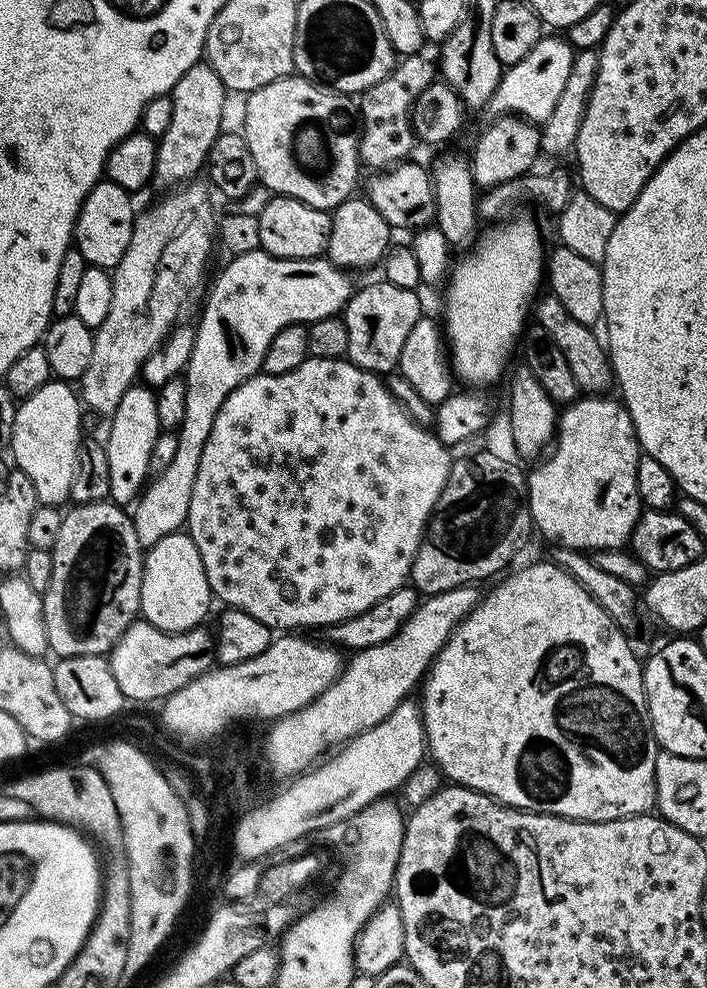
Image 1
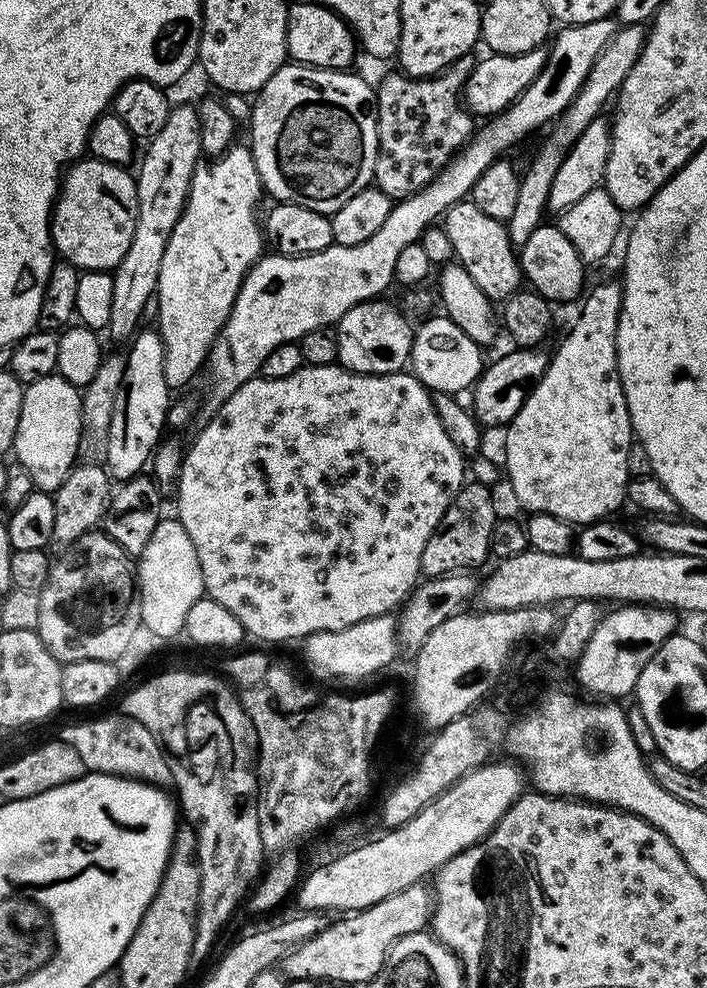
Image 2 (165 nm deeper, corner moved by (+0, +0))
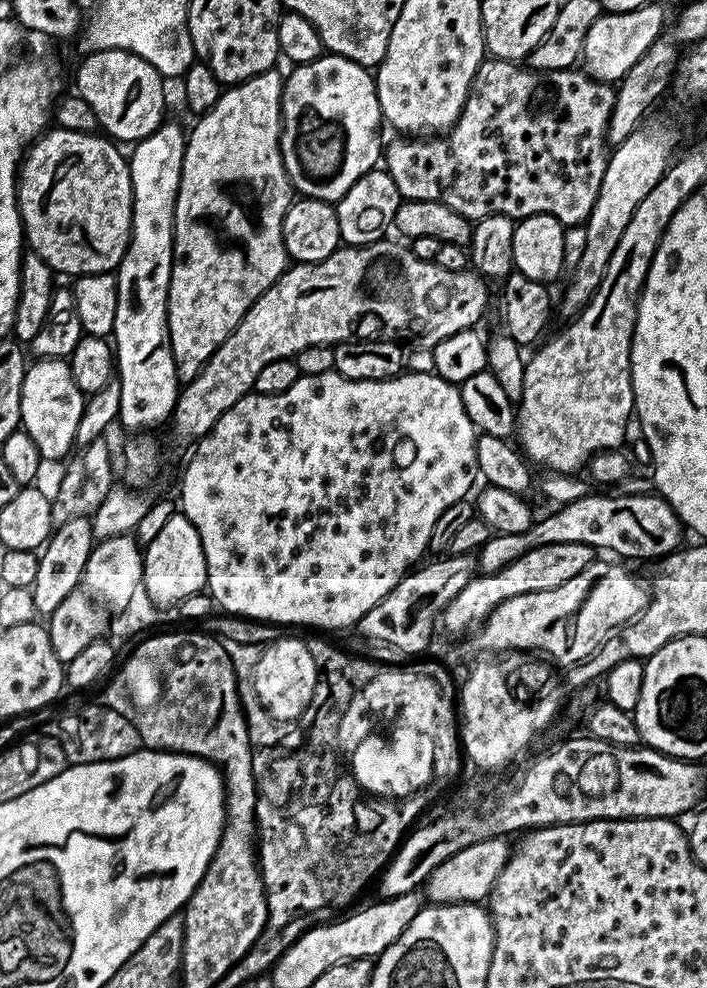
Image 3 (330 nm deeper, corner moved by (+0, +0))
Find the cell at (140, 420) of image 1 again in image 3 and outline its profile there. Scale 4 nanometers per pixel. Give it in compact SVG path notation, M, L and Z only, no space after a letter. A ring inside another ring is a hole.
M165 122L160 125L154 134L150 134L145 140L135 141L136 148L130 152L128 169L132 179L132 239L128 241L128 249L122 258L120 267L116 269L114 275L118 282L118 314L114 314L114 355L116 358L115 371L122 386L122 402L120 403L120 415L118 417L119 427L136 428L132 430L152 430L155 424L160 424L171 417L176 397L178 395L178 381L176 379L176 367L174 366L174 354L170 346L170 330L168 329L168 291L170 290L170 278L172 277L172 239L174 238L174 226L176 225L176 199L178 198L178 186L182 178L182 162L184 161L184 145L186 143L185 129L180 129L178 125Z

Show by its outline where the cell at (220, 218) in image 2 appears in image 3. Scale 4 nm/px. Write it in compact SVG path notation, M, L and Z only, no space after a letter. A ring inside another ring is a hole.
M273 70L271 72L263 72L258 74L254 78L244 80L240 84L234 84L225 87L220 93L218 102L214 102L214 106L209 112L203 113L199 117L200 120L193 126L192 132L187 133L186 143L184 145L184 161L182 162L182 178L180 179L180 185L178 186L178 198L176 199L176 225L174 226L174 238L172 239L172 277L170 278L170 290L168 291L168 329L170 330L170 346L172 347L172 353L174 354L174 366L176 367L176 379L181 385L186 385L193 380L204 369L204 364L214 354L214 350L218 350L218 346L222 346L222 342L226 342L226 338L230 335L234 329L238 326L238 322L242 322L242 318L246 314L246 310L252 308L254 301L260 297L261 294L271 285L275 284L276 279L289 267L290 257L286 246L282 242L282 218L286 218L286 210L294 199L294 189L290 178L286 174L286 166L282 162L282 154L280 153L280 103L282 102L282 94L284 93L284 81L283 75L279 76L279 71Z

